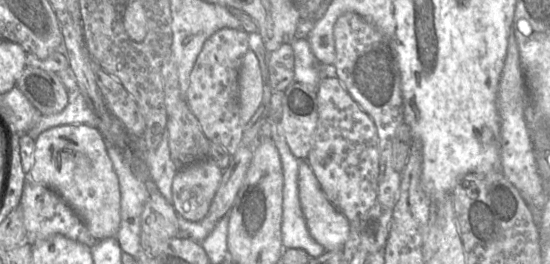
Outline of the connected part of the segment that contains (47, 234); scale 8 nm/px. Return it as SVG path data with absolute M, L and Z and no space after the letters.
M28 175L27 183L25 184L23 189L19 207L23 214L23 223L27 232L27 244L31 246L36 242L43 241L44 239L49 239L50 237L58 234L85 244L90 248L95 246L98 242L98 240L96 240L90 234L81 218L72 210L72 208L61 198L61 196L57 192L43 185L29 181Z

